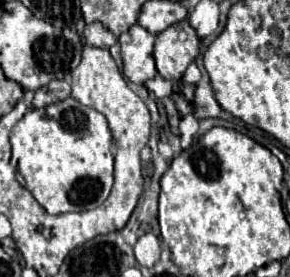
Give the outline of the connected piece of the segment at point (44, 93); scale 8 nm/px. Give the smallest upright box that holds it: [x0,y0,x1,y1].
[34,79,70,107]

